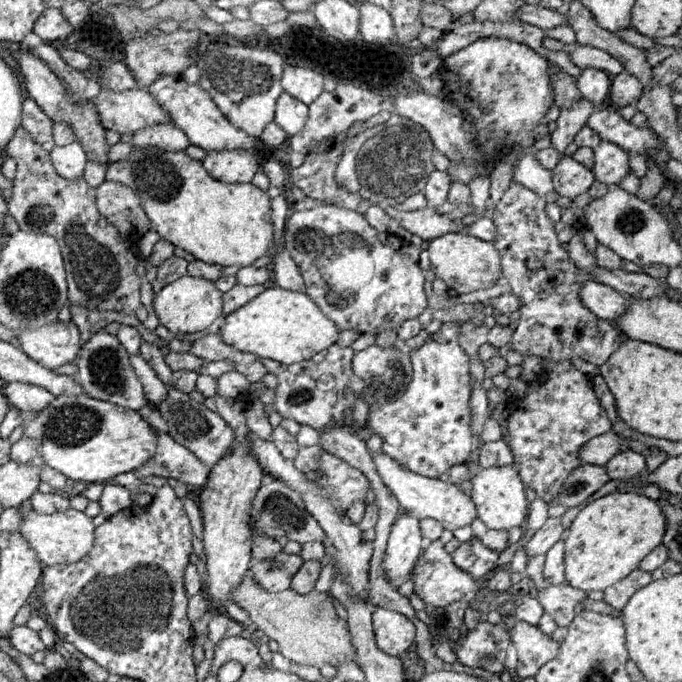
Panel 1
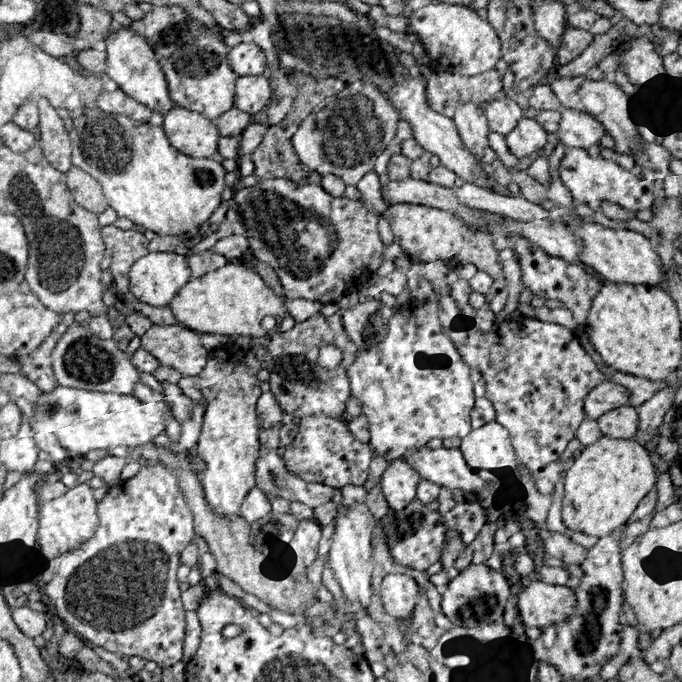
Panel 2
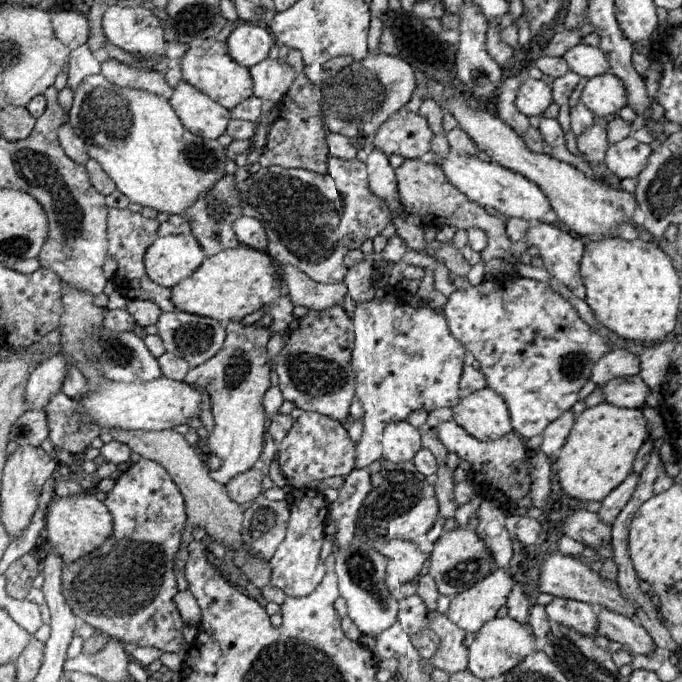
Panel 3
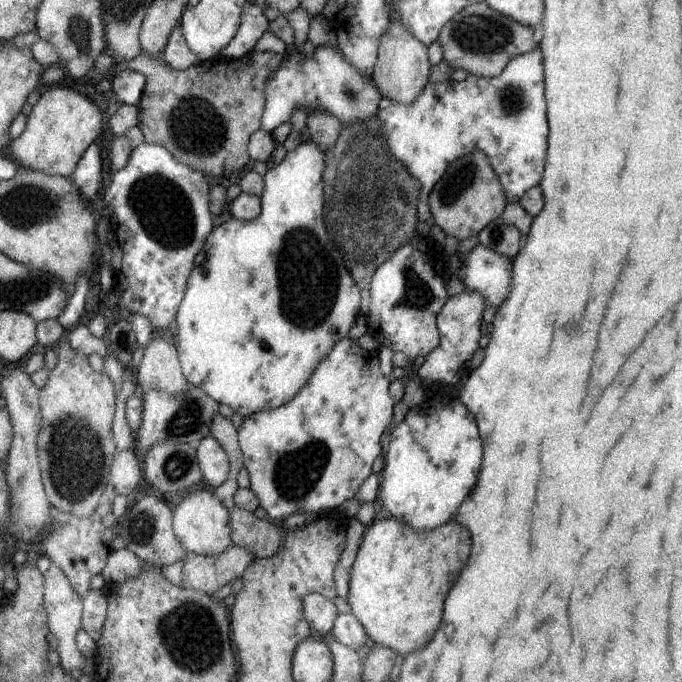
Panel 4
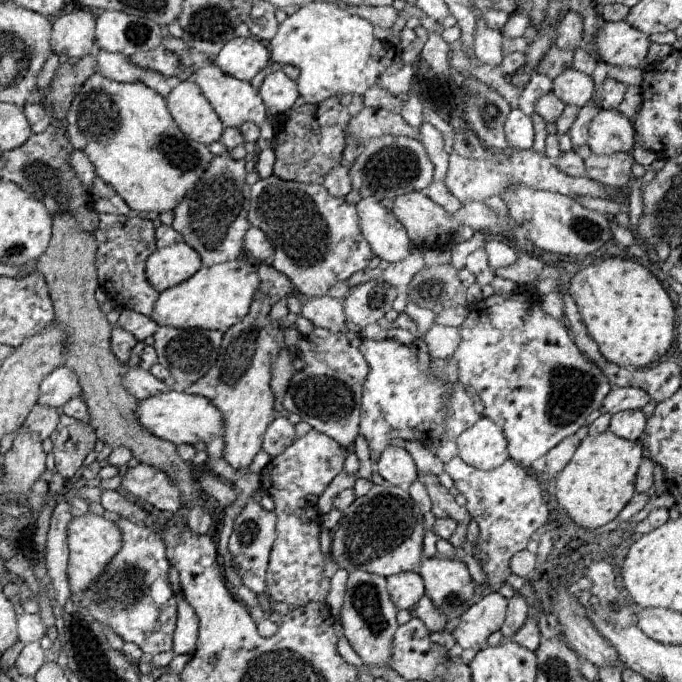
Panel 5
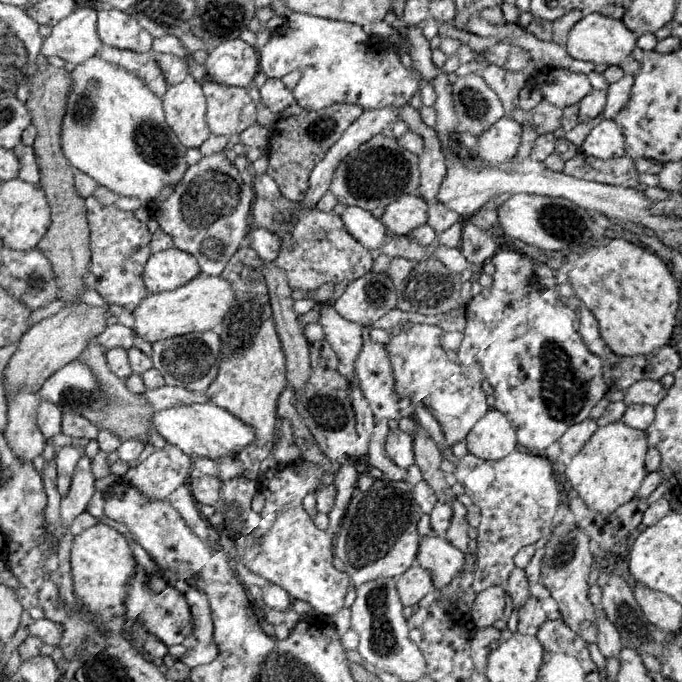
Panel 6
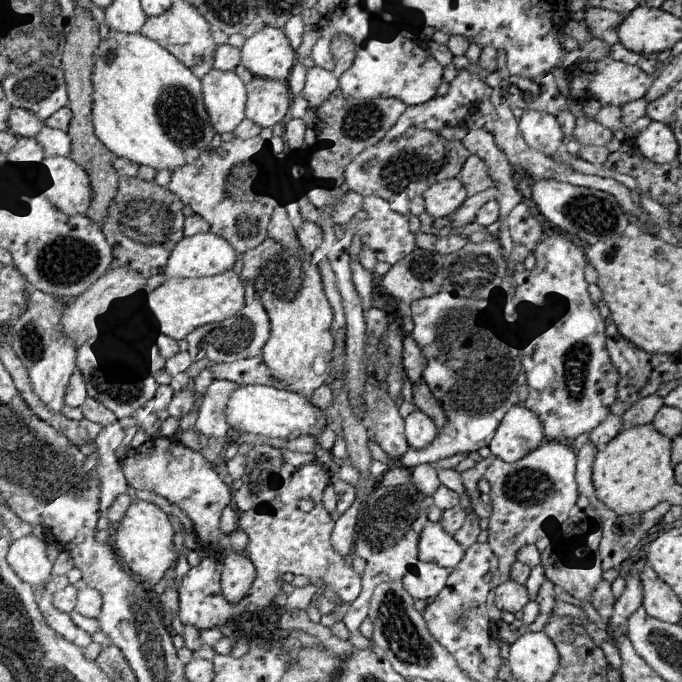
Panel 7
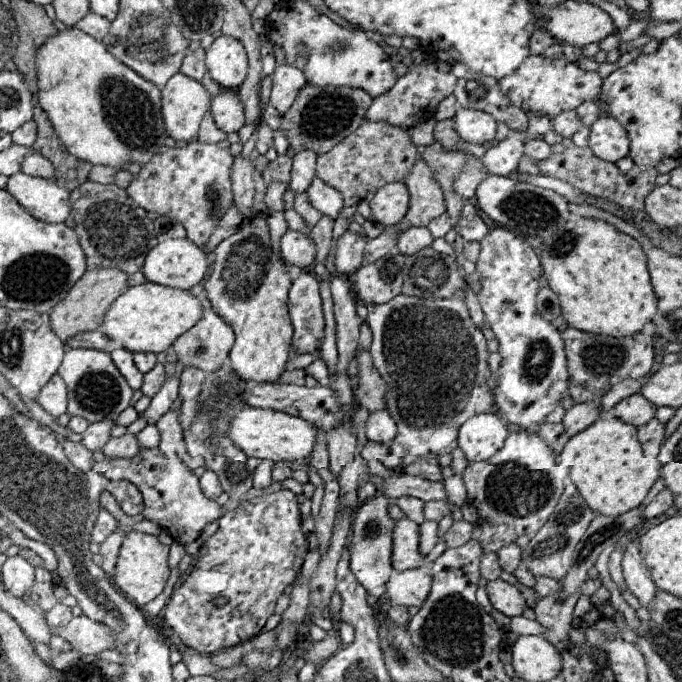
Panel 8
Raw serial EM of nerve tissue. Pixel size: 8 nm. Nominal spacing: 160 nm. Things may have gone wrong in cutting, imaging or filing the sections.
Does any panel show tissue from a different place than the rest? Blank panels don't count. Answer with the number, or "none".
4

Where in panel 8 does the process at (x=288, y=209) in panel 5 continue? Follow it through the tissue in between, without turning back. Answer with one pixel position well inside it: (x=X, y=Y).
(x=349, y=255)

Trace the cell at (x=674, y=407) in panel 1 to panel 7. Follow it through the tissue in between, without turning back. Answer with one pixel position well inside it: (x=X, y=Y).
(x=656, y=295)

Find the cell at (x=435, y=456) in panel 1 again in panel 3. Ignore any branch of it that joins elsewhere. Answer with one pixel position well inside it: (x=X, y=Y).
(x=406, y=358)

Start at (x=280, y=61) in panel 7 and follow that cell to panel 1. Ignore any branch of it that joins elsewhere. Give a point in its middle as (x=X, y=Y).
(x=306, y=85)

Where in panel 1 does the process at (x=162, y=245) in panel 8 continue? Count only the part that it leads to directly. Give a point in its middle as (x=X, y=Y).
(x=193, y=305)

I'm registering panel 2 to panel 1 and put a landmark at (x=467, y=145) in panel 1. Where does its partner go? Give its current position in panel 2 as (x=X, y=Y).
(x=425, y=111)

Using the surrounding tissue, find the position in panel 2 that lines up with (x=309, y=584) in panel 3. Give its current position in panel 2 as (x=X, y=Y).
(x=310, y=593)

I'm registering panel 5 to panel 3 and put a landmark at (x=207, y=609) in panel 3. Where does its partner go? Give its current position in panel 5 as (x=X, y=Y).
(x=201, y=620)

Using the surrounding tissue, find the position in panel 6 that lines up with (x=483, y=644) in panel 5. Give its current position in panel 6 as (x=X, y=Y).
(x=489, y=639)

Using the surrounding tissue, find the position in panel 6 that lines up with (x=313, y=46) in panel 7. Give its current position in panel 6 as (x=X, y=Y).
(x=271, y=53)

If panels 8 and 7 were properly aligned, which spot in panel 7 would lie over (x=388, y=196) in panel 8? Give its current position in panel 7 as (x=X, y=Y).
(x=437, y=187)

